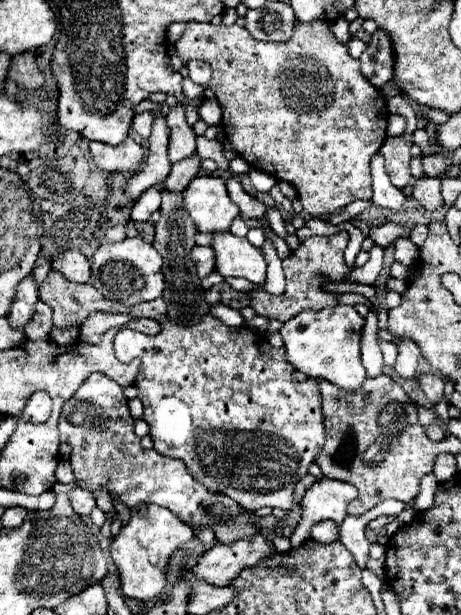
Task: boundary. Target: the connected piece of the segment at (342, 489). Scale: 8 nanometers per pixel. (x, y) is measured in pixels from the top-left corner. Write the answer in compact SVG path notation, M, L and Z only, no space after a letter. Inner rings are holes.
M320 478L316 480L300 500L302 506L302 520L294 528L294 534L290 540L292 546L300 546L304 540L310 538L310 528L316 522L332 520L336 526L342 524L346 518L346 506L358 496L356 488L352 484L332 480L332 478Z

